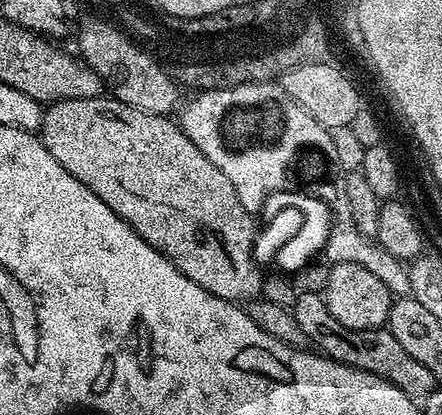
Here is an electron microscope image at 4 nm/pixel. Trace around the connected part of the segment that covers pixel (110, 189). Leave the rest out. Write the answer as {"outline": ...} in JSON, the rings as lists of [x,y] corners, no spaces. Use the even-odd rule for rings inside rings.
{"outline":[[[111,95],[66,99],[51,102],[45,108],[38,136],[46,151],[50,151],[74,179],[94,191],[94,195],[98,195],[98,199],[102,199],[102,203],[119,215],[143,241],[150,243],[150,247],[166,255],[186,279],[194,279],[198,287],[206,287],[206,291],[227,301],[247,303],[261,296],[262,269],[252,253],[258,232],[257,223],[252,222],[255,221],[253,214],[242,207],[234,183],[190,143],[171,116],[130,107]]]}

